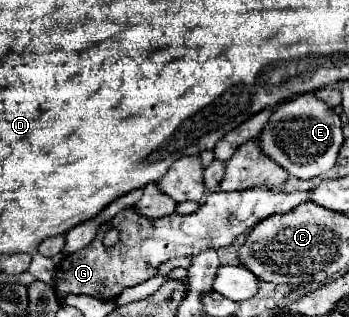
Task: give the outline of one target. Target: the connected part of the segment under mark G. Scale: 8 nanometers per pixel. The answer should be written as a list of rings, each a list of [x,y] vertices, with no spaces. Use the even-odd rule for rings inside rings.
[[[252,187],[232,193],[214,191],[206,197],[206,203],[192,215],[172,213],[162,219],[146,219],[134,209],[124,209],[110,223],[100,225],[96,239],[88,247],[66,255],[60,261],[54,273],[56,297],[60,301],[66,295],[90,295],[104,301],[116,299],[126,287],[140,285],[154,277],[160,263],[180,255],[194,255],[202,251],[202,247],[228,247],[238,235],[246,233],[258,221],[274,213],[286,213],[302,201],[308,201],[306,193],[274,193],[268,187]],[[110,225],[120,231],[120,241],[114,247],[104,247],[102,237]]]

